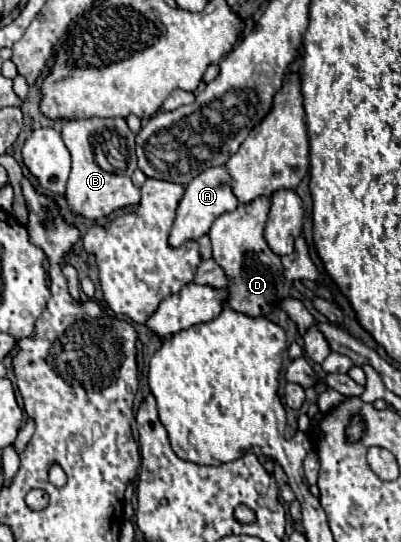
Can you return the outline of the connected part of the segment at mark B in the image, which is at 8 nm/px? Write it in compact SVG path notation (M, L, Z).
M86 118L66 120L62 138L72 154L72 170L66 184L66 198L74 212L88 220L98 220L114 214L118 208L136 206L140 190L132 184L130 176L138 168L134 154L134 132L126 126L124 118Z

